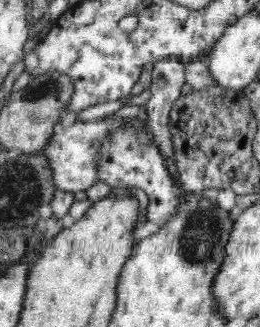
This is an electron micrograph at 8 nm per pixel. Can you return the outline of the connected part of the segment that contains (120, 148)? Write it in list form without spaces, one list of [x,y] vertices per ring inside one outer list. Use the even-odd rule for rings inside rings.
[[[124,127],[124,130],[112,135],[111,145],[104,149],[100,157],[100,181],[110,188],[126,188],[135,193],[145,192],[149,199],[148,221],[159,226],[164,224],[168,215],[177,206],[177,195],[180,190],[174,186],[167,165],[153,145],[149,130],[145,130],[144,134],[133,134],[128,127]]]

